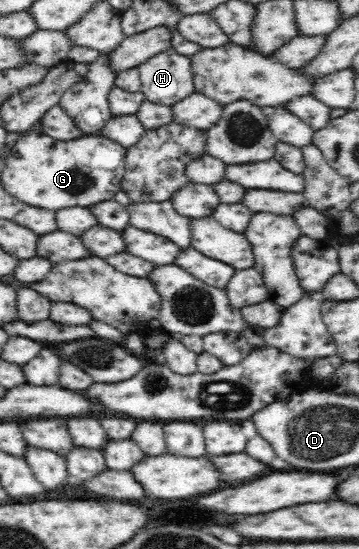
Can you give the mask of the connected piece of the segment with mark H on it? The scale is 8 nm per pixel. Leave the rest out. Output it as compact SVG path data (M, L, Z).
M169 47L138 66L141 92L150 102L171 107L196 93L191 59Z

